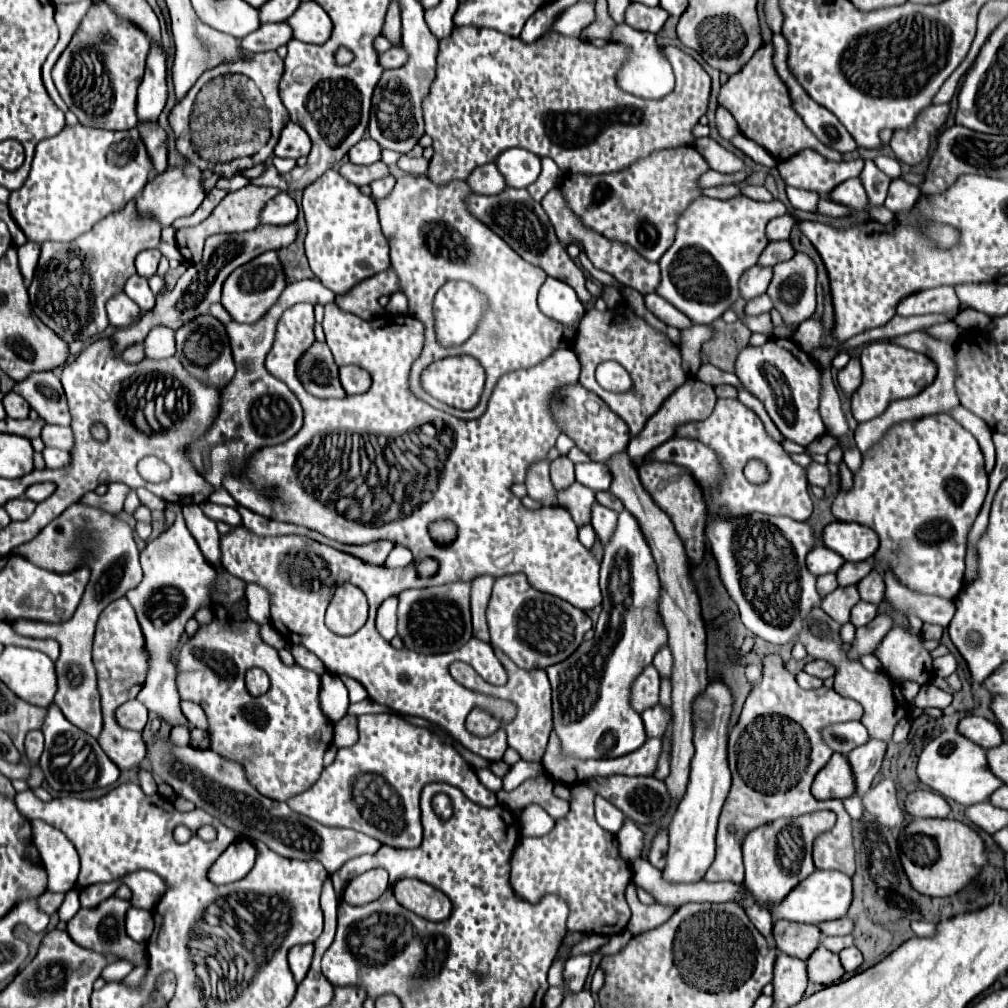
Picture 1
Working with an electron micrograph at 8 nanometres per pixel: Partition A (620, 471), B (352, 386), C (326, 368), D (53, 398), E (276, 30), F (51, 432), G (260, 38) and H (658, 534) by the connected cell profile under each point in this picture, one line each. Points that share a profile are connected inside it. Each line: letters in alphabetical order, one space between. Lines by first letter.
A H
B
C
D
E G
F

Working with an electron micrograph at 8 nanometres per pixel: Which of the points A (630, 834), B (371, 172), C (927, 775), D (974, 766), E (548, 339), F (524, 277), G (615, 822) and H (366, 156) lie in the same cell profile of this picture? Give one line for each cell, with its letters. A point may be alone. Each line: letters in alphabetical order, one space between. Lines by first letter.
A
B
C D
E F
G
H

